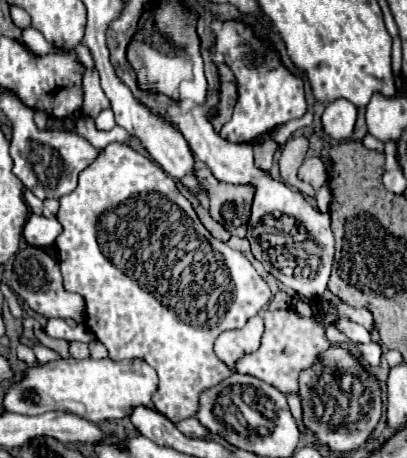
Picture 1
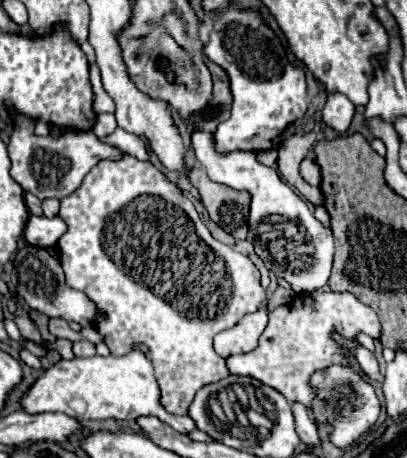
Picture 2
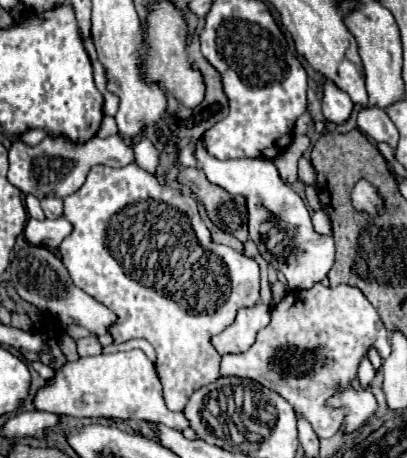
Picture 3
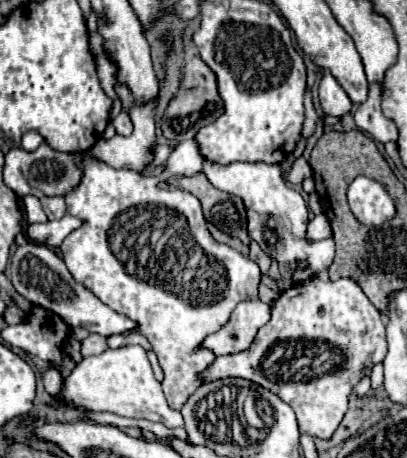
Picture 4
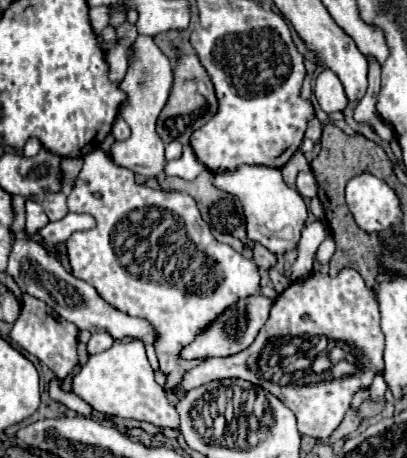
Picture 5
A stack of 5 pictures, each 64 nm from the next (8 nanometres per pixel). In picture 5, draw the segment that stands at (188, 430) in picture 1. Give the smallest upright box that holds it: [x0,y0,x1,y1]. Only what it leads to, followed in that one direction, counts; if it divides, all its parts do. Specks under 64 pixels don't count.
[72,340,180,426]

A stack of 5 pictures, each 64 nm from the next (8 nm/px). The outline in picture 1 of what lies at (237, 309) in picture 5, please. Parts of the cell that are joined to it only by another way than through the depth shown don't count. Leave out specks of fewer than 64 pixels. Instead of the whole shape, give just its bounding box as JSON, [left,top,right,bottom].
[214,316,264,370]

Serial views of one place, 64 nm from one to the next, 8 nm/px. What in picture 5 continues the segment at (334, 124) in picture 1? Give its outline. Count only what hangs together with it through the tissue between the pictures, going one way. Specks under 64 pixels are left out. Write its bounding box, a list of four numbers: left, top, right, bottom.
[314,70,348,112]

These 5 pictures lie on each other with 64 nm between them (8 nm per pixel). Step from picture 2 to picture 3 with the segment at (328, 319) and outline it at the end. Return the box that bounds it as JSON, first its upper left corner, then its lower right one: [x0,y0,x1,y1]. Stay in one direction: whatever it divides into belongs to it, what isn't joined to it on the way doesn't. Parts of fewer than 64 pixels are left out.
[222,284,390,438]

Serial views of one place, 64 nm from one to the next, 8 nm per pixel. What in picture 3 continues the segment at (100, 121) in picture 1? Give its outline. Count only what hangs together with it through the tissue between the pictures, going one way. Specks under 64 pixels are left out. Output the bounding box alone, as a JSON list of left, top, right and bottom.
[97,115,118,138]

